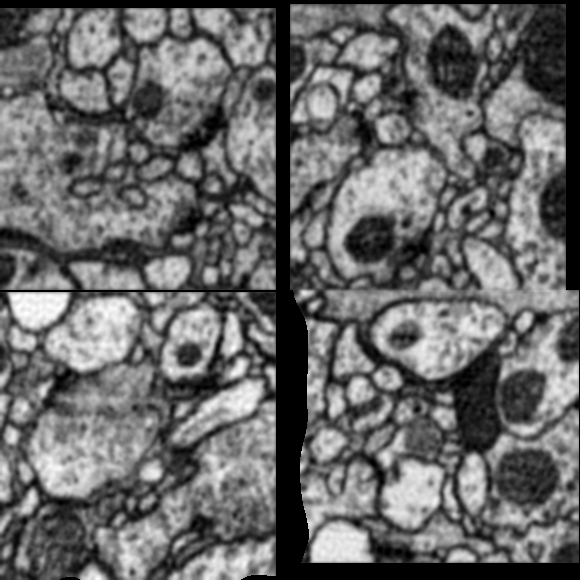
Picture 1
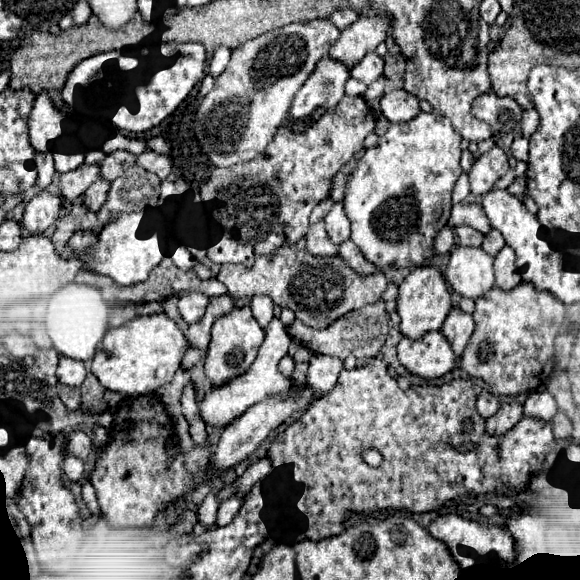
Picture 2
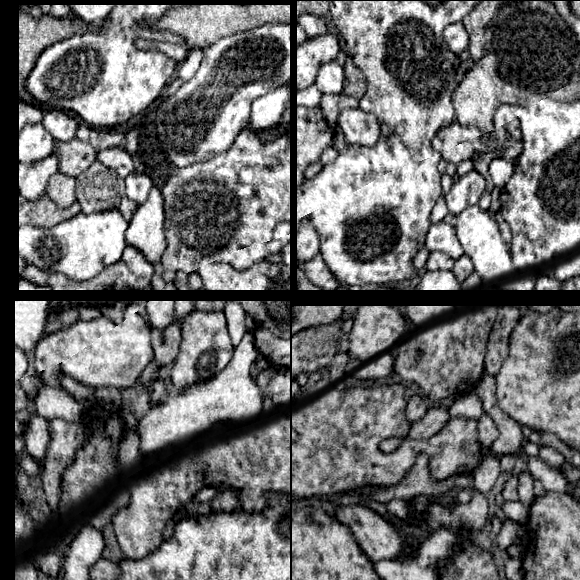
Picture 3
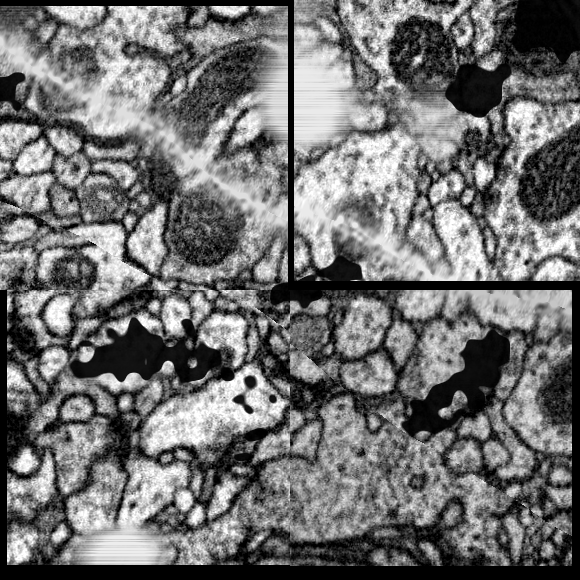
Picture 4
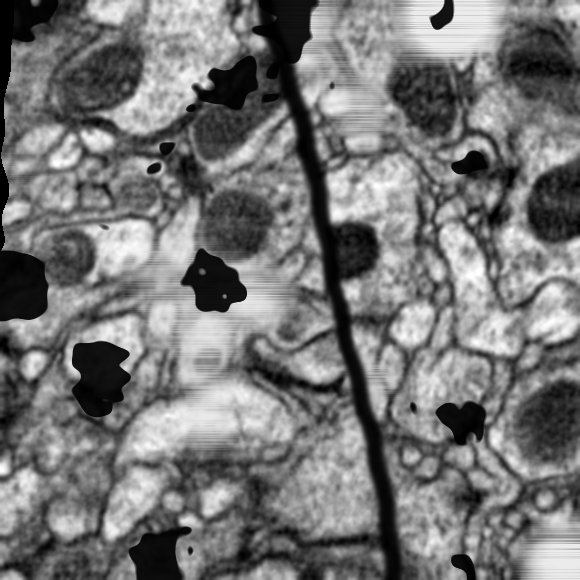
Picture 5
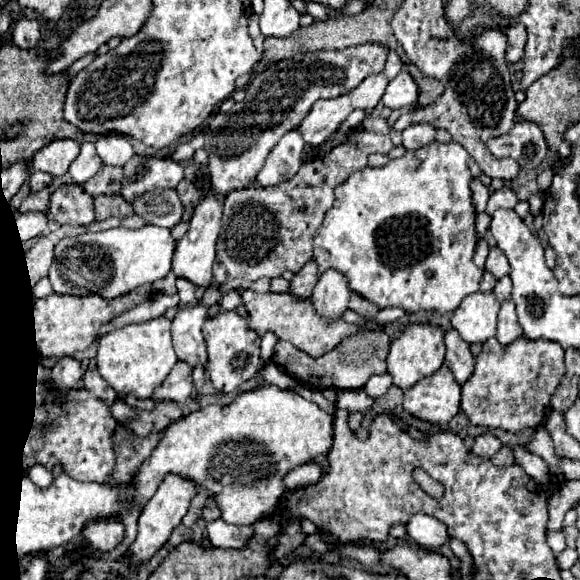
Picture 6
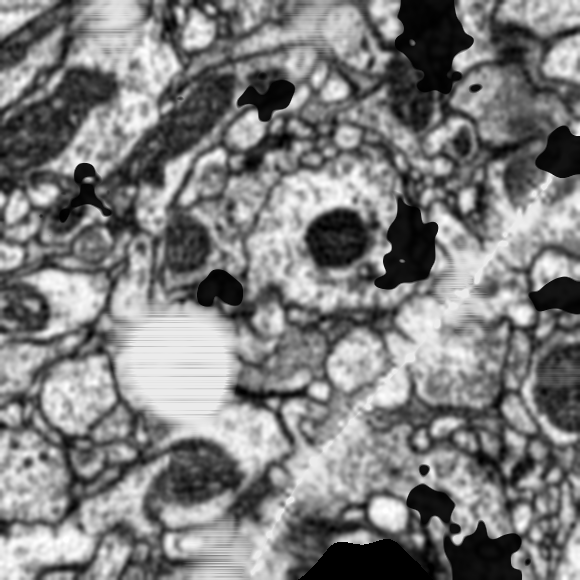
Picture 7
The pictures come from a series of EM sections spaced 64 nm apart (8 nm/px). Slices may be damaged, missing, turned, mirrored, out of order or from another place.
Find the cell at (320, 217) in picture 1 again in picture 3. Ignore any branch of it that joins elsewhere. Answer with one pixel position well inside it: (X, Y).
(307, 245)

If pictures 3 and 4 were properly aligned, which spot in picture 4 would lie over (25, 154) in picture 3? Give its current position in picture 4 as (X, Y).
(27, 165)

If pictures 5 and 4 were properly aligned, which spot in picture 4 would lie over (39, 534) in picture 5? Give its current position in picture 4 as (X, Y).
(57, 531)

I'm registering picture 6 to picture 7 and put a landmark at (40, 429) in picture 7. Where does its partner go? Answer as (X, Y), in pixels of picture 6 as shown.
(97, 388)

